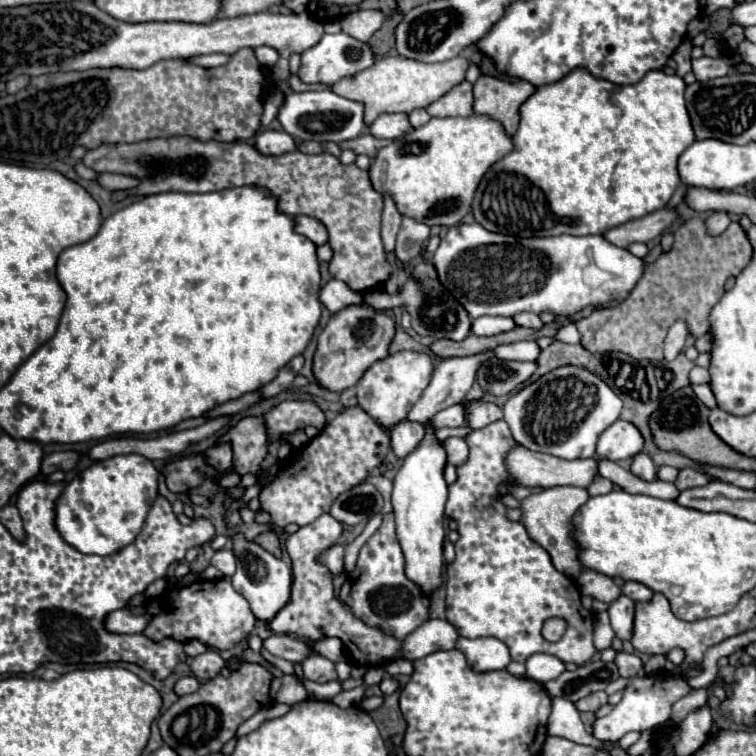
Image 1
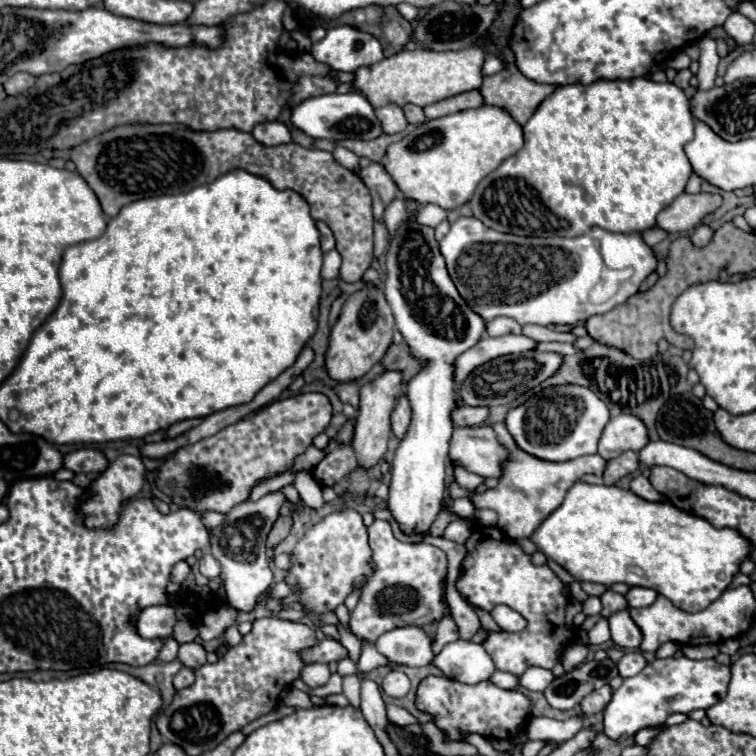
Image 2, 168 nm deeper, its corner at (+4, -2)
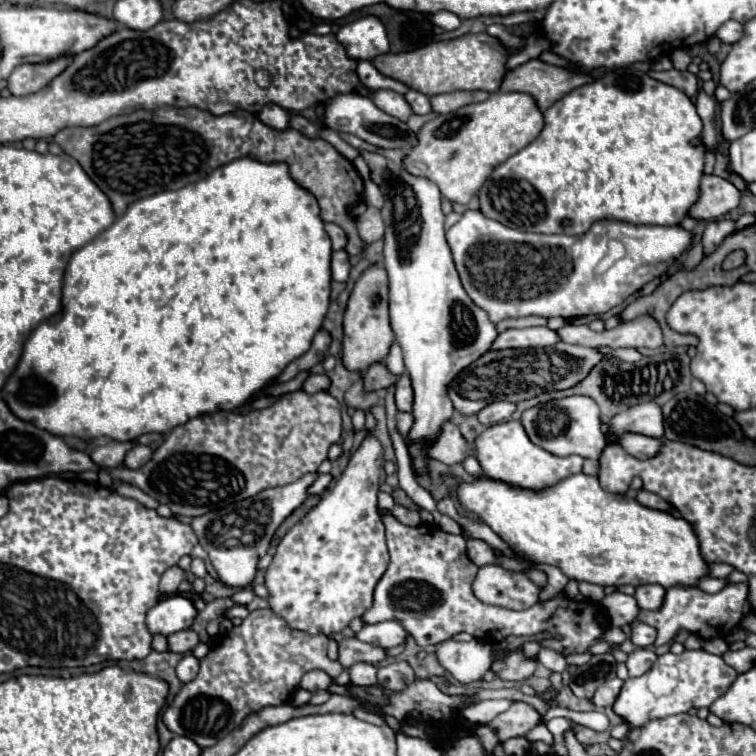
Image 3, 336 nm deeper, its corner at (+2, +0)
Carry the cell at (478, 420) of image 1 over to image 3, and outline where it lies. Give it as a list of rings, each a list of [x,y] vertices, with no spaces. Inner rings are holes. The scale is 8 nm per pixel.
[[[508,420],[508,422],[486,428],[482,434],[476,436],[474,448],[476,448],[476,458],[488,478],[504,480],[514,486],[526,486],[526,488],[540,490],[542,486],[552,486],[554,482],[570,474],[582,472],[582,456],[560,458],[560,456],[554,456],[542,450],[540,446],[530,442],[524,426],[516,420]]]

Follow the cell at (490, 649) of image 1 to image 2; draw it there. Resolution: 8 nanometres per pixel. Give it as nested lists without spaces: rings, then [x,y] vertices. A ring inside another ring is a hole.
[[[456,640],[446,644],[432,662],[448,678],[456,678],[464,684],[478,684],[496,672],[492,656],[482,644],[472,640]]]

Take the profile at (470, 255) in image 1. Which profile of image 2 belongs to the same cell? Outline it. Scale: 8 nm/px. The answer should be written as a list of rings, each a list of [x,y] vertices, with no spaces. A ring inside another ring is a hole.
[[[474,216],[458,218],[450,232],[440,242],[440,252],[446,260],[448,274],[458,288],[464,302],[486,322],[508,316],[518,324],[576,324],[590,316],[610,312],[612,308],[624,304],[632,294],[638,292],[644,278],[656,270],[656,258],[652,250],[644,244],[640,234],[614,234],[600,228],[592,228],[584,236],[576,238],[524,238],[496,232]]]

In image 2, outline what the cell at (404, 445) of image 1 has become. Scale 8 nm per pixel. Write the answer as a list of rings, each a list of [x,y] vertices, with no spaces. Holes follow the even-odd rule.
[[[402,396],[394,408],[394,414],[392,414],[392,432],[398,440],[402,440],[406,436],[410,420],[412,420],[412,410],[410,410],[406,396]]]

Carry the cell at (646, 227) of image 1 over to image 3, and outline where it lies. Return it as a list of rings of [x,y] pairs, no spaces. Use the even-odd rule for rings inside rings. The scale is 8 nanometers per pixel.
[[[706,174],[700,184],[700,198],[690,208],[690,216],[700,220],[716,220],[740,204],[740,190],[714,174]]]

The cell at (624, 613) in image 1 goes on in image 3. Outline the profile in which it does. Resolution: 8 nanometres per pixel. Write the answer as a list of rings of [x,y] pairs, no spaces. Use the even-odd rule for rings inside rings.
[[[632,622],[632,632],[630,632],[630,640],[638,646],[638,648],[650,648],[656,640],[656,630],[648,624],[642,622]]]

